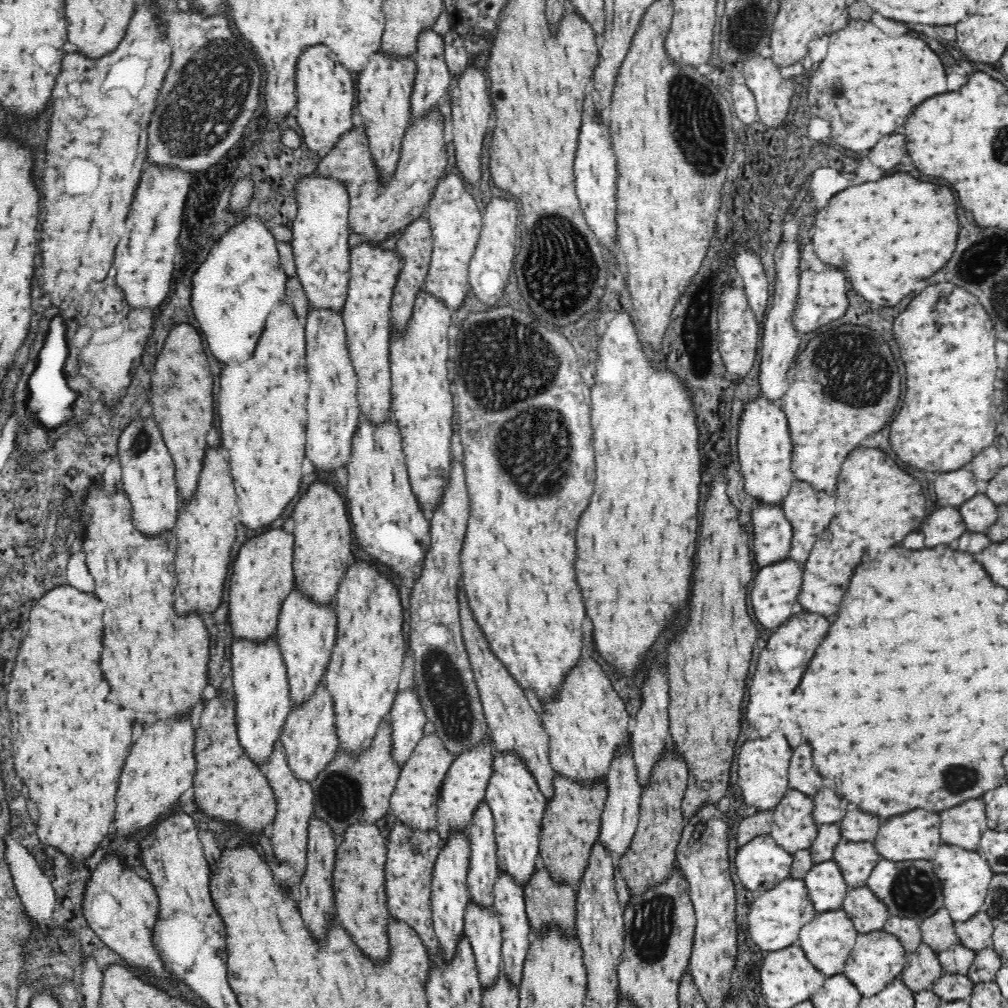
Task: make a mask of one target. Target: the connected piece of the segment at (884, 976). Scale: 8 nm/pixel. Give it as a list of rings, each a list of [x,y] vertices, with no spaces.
[[[884,930],[859,933],[853,951],[846,959],[843,973],[851,980],[851,983],[860,991],[862,997],[871,997],[878,994],[888,984],[900,978],[905,967],[906,950],[899,938]]]

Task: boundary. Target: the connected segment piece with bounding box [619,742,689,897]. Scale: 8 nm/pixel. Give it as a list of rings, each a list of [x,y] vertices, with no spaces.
[[[670,742],[664,760],[653,768],[649,785],[641,792],[639,823],[630,848],[621,856],[619,869],[631,897],[642,896],[648,886],[665,882],[676,864],[676,847],[685,827],[682,799],[687,789],[688,767]]]

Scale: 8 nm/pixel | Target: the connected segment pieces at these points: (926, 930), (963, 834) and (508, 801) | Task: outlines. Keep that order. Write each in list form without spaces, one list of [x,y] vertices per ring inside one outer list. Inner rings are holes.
[[[946,907],[939,908],[934,916],[924,916],[919,921],[923,942],[939,953],[959,942],[952,917]]]
[[[966,800],[956,808],[940,812],[940,834],[946,844],[977,851],[982,833],[989,828],[983,800]]]
[[[494,752],[492,770],[485,801],[494,817],[497,868],[499,872],[504,870],[509,873],[524,888],[539,866],[539,840],[546,797],[538,788],[528,766],[517,754]]]

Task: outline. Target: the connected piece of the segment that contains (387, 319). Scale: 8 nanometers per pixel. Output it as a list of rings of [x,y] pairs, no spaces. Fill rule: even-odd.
[[[360,242],[350,252],[349,288],[346,302],[342,312],[342,322],[345,324],[346,344],[355,373],[357,374],[358,402],[361,415],[373,425],[386,420],[391,412],[391,369],[390,369],[390,343],[391,343],[391,300],[395,285],[398,284],[398,275],[403,263],[399,254],[394,250],[394,256],[366,256],[366,244]]]

